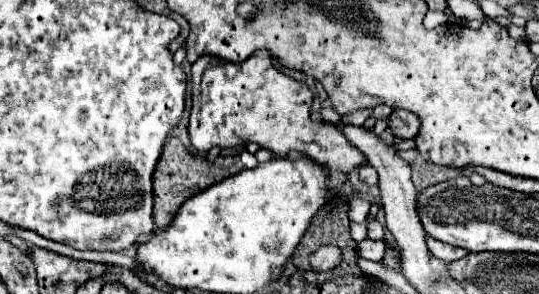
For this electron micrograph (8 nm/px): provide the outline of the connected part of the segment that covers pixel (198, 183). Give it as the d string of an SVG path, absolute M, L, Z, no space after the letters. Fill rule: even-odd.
M170 137L162 149L160 161L156 163L156 173L152 179L152 189L154 189L154 223L164 229L170 225L170 221L176 215L176 209L186 201L186 197L196 195L200 191L204 191L206 187L210 187L216 181L222 181L228 175L234 175L238 171L242 171L242 163L238 157L220 157L214 163L208 163L204 157L192 155L190 151L186 151L186 147L180 143L178 137Z

